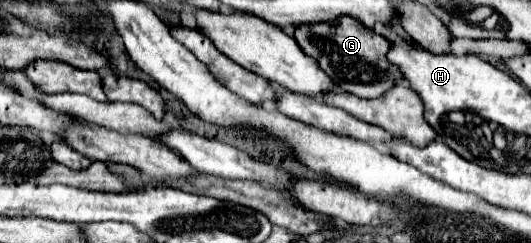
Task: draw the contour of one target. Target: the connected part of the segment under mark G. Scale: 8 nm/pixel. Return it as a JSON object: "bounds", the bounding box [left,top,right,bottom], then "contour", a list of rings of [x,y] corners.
{"bounds":[292,17,402,99],"contour":[[[340,17],[336,23],[296,25],[292,37],[300,45],[300,49],[308,57],[312,57],[320,65],[320,69],[334,81],[338,91],[354,93],[362,99],[374,99],[402,81],[398,69],[390,65],[384,55],[390,49],[390,43],[382,35],[364,27],[354,17]]]}

